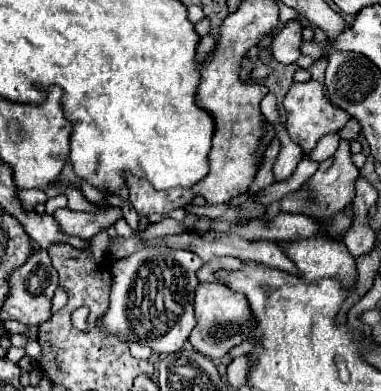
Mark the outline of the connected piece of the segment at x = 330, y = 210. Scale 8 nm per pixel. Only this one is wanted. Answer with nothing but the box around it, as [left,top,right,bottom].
[281,140,359,224]

